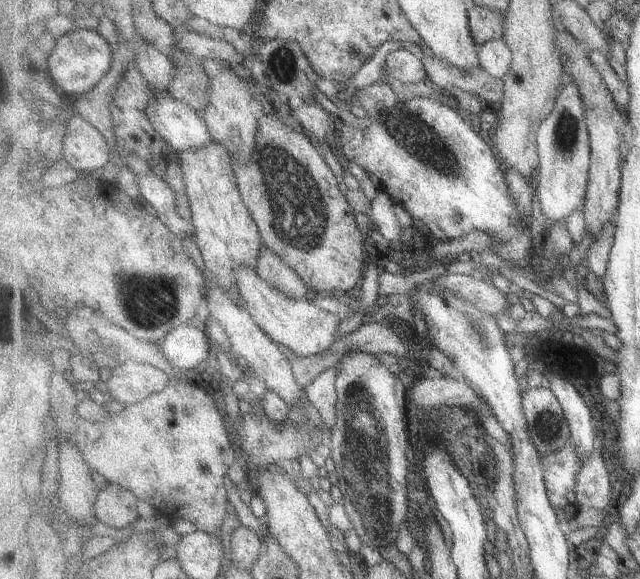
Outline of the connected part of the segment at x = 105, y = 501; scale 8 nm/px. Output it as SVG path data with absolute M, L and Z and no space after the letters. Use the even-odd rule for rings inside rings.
M107 483L98 491L93 510L101 523L117 528L126 528L139 519L137 512L139 497L115 483Z

